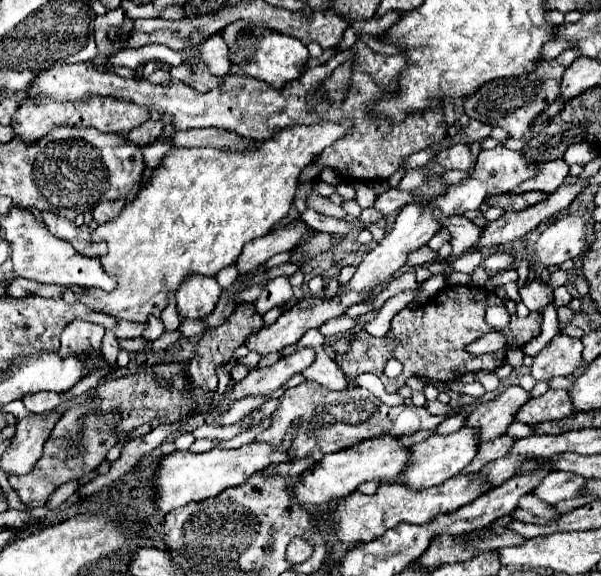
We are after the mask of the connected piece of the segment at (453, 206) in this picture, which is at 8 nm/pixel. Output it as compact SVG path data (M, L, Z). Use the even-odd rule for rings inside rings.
M500 145L496 149L482 149L480 155L478 155L476 169L474 169L472 177L462 181L460 185L456 185L452 189L446 189L442 195L436 195L430 201L430 205L440 207L446 215L462 215L464 211L478 209L484 203L484 199L490 197L490 195L514 191L522 181L526 181L526 179L536 175L536 167L538 167L538 163L528 161L522 151L510 151L504 145Z

